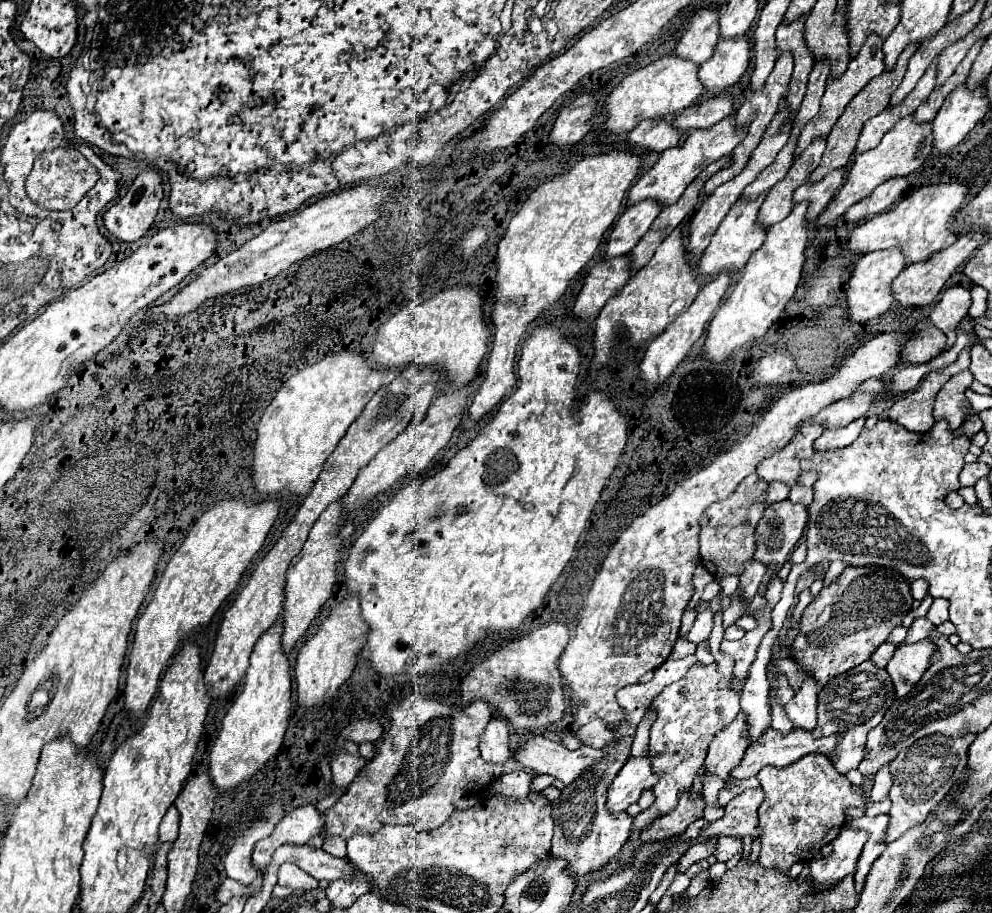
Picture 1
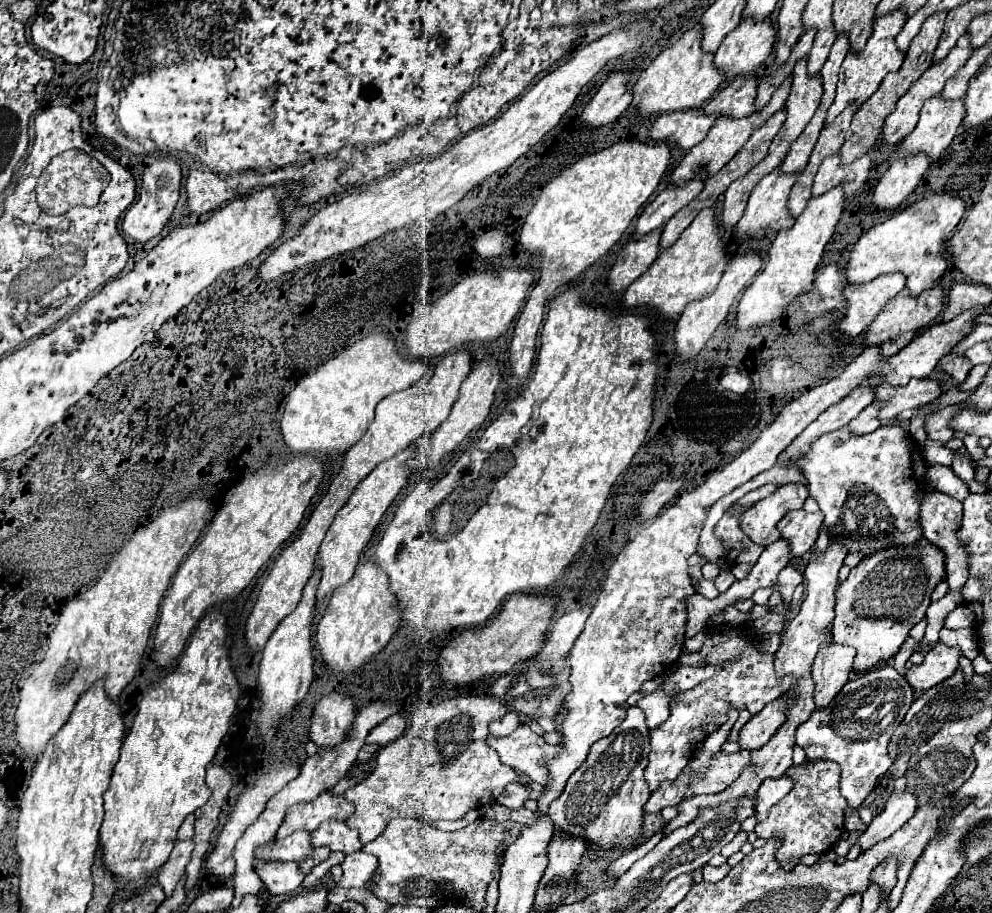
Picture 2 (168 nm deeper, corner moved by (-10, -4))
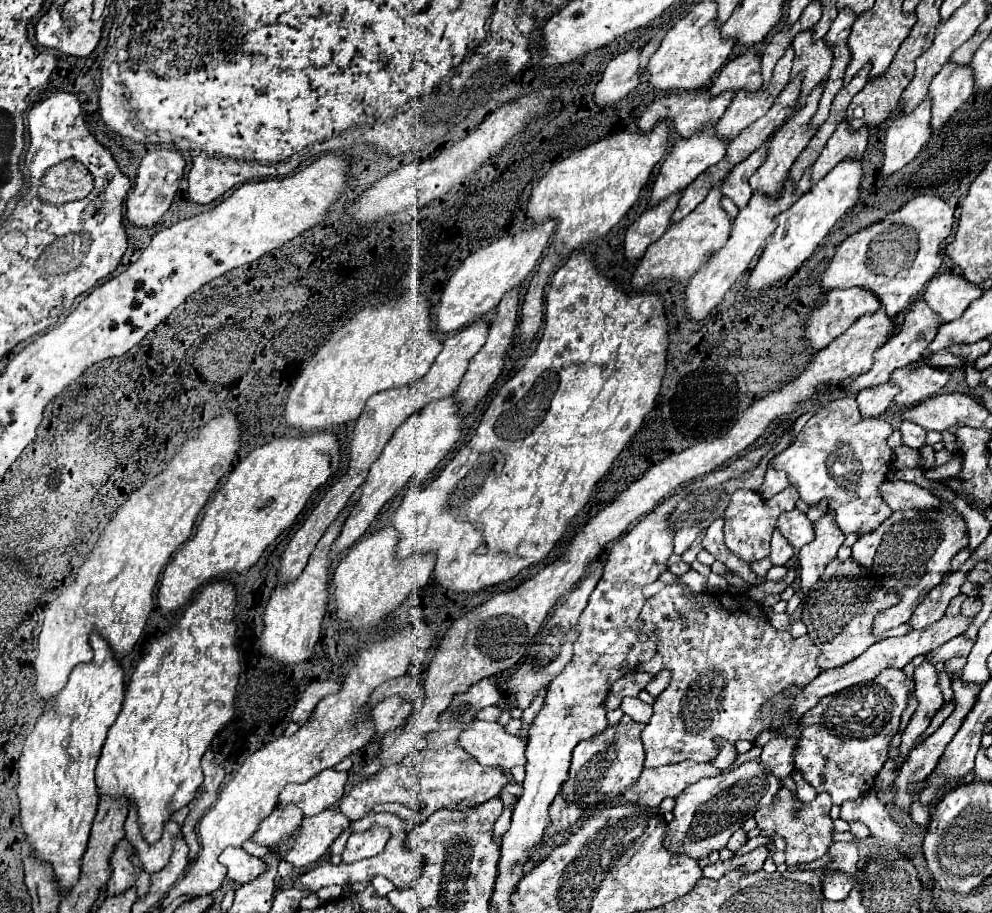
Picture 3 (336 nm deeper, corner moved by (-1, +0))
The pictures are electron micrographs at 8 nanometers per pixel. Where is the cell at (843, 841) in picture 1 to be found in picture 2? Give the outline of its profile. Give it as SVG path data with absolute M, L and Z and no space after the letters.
M901 790L901 792L893 792L883 808L883 812L879 812L873 822L867 826L867 830L859 836L859 844L863 850L869 850L871 846L875 846L877 842L889 838L891 834L895 834L909 818L913 818L915 810L917 810L917 796L909 790Z

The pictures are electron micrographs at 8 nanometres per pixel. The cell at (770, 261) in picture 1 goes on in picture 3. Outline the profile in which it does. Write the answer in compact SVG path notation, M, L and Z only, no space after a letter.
M842 160L828 176L824 176L818 184L814 184L810 192L802 194L786 212L778 214L776 216L778 228L766 240L764 252L748 278L746 290L760 292L784 278L790 278L802 266L802 262L812 256L812 252L830 232L836 220L856 204L860 180L862 180L862 164L854 160Z

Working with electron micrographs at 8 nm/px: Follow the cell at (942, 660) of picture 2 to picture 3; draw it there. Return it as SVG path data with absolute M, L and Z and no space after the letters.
M956 636L954 640L942 644L940 648L936 648L934 652L926 654L926 660L932 662L932 664L938 664L938 662L948 662L956 656L968 656L970 654L970 648L972 648L974 642L966 640L964 636Z

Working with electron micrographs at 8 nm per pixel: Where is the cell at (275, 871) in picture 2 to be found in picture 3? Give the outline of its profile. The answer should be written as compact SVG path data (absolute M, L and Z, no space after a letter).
M226 848L220 854L220 862L228 868L228 878L238 884L258 878L268 866L262 858L248 854L244 848Z

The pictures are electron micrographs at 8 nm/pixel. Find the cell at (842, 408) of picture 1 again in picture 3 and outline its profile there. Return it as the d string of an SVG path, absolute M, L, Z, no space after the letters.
M918 366L918 368L900 368L894 370L890 376L890 382L900 388L900 392L894 396L896 406L914 406L920 404L940 392L940 388L948 382L950 372L944 368L930 368L930 366Z

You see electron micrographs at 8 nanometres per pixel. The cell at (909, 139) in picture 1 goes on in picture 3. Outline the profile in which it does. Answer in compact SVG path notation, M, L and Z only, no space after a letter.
M948 62L932 80L928 98L932 102L930 128L942 128L950 116L974 94L974 80L970 80L970 68L958 68Z

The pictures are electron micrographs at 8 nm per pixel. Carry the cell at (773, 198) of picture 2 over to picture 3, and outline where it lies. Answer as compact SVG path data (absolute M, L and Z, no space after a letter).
M820 84L818 88L814 88L814 92L810 92L810 96L808 96L804 108L800 108L800 110L774 134L772 142L768 144L768 158L766 158L766 162L764 162L764 164L752 174L752 178L750 178L750 188L752 188L752 190L758 190L758 192L766 194L768 198L776 198L776 196L778 196L780 188L784 186L784 182L786 182L786 178L788 178L790 166L794 164L794 160L798 158L798 154L806 148L806 144L810 142L810 138L812 138L814 132L816 132L816 130L812 130L812 128L808 126L808 122L810 122L810 118L814 116L816 108L818 108L818 100L820 100L820 96L822 96L822 90L824 90L824 84Z

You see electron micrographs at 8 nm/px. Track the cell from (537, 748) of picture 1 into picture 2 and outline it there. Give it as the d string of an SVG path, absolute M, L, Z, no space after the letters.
M527 724L517 726L509 736L491 736L491 734L489 734L489 736L487 736L487 744L489 744L489 748L493 748L493 750L501 756L501 762L503 762L503 764L507 764L507 766L523 772L531 782L539 782L539 784L551 782L551 778L549 778L549 774L547 774L547 766L541 766L539 760L541 760L541 758L553 758L553 756L559 752L559 748L547 744L547 742L545 742L539 734L535 734Z

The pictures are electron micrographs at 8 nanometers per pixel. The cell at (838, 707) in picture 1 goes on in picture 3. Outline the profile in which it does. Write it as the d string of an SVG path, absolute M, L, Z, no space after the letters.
M882 670L874 680L850 686L834 696L824 696L812 710L810 716L814 724L800 722L800 736L794 748L794 768L802 772L802 776L816 788L816 792L828 792L834 804L842 804L846 800L856 800L866 794L874 786L874 778L888 760L888 744L892 736L898 732L900 714L906 708L908 692L914 688L914 680L906 676L902 670Z

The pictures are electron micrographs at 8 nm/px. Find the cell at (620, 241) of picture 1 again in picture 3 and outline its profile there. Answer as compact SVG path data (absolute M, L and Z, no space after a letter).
M708 124L708 128L704 128L702 134L694 134L692 138L678 140L676 146L674 146L674 150L664 160L664 164L660 168L660 174L658 174L656 182L654 182L652 198L650 198L650 208L658 206L662 200L670 198L672 194L680 194L698 174L702 174L710 166L718 164L724 158L724 154L726 154L726 144L714 134L714 126L712 124Z

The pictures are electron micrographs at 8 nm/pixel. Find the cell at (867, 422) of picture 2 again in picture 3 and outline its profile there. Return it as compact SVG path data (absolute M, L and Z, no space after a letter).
M882 384L878 388L868 388L858 392L856 402L860 408L862 418L876 418L886 412L886 408L892 404L894 394L898 394L898 386L894 384Z

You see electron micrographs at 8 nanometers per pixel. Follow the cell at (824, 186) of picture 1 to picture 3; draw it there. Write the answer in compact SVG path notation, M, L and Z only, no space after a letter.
M842 122L836 128L836 132L832 134L832 138L828 140L828 144L824 146L824 150L818 156L818 160L814 162L814 166L810 168L812 184L822 180L844 158L846 160L860 160L864 150L866 150L866 142L868 142L868 130L866 128L862 128L858 132L850 132L846 122Z

